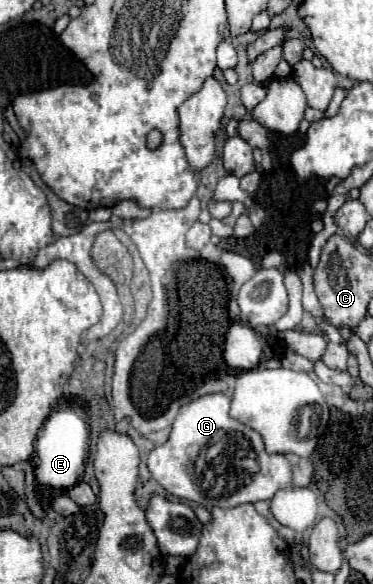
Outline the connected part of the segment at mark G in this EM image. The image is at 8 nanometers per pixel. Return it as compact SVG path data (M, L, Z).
M225 392L205 394L199 396L193 402L187 402L181 406L171 436L165 444L157 446L147 460L147 466L153 474L153 478L173 496L189 502L197 502L205 506L207 510L219 506L219 508L235 508L245 502L259 502L259 500L271 500L273 494L279 488L287 488L291 484L291 464L285 458L285 454L267 454L263 446L263 438L257 430L251 430L249 426L243 426L243 422L235 422L229 414L231 408L231 396Z

